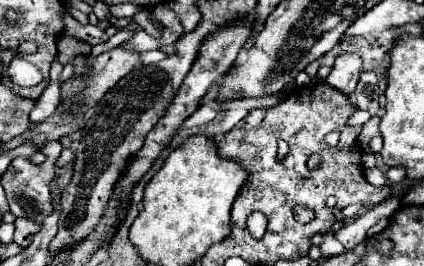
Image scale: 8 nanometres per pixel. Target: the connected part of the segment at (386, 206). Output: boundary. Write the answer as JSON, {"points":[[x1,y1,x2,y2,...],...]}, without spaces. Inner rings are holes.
{"points":[[390,197,388,201,382,201,382,203,374,205,374,207,370,207,370,209,368,209,364,215,360,215,356,221,352,221,352,223,348,223,348,225,342,225,342,229,336,231,334,237,336,237,346,249,358,245,360,241,366,239,368,229,374,227,378,219,390,217,390,215,398,209,398,201,400,201,400,197]]}

